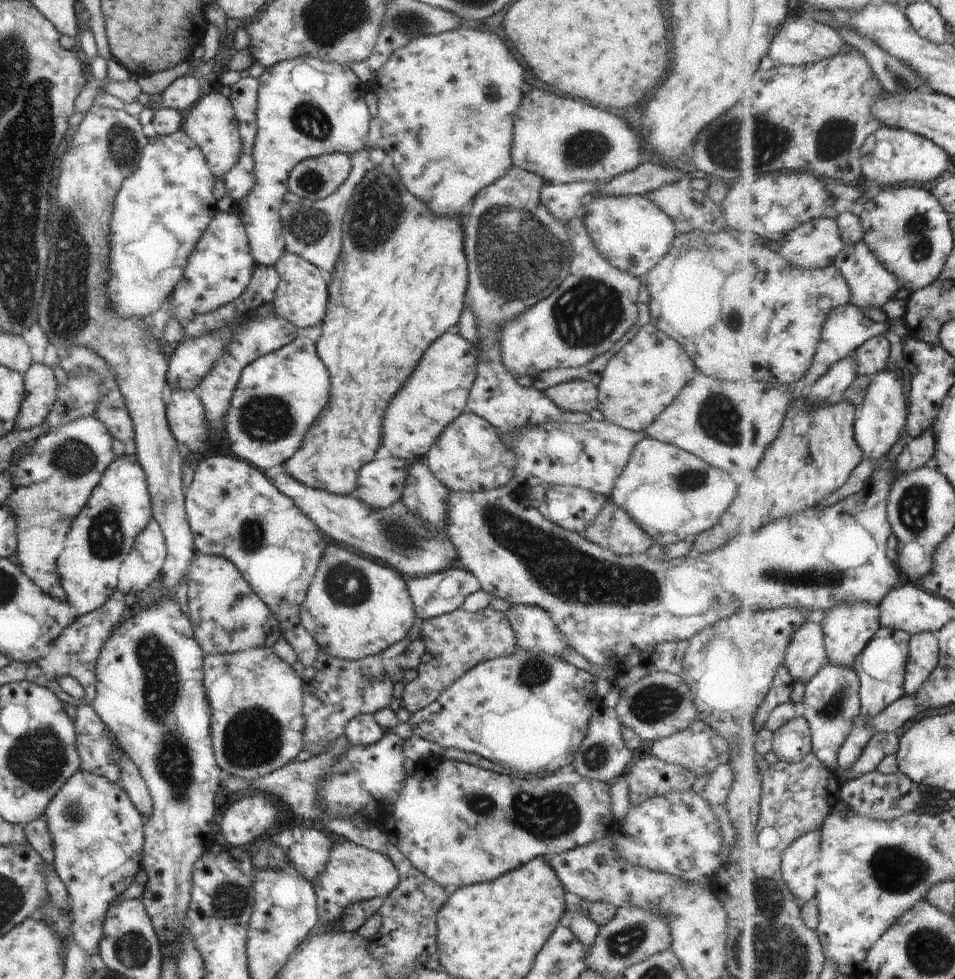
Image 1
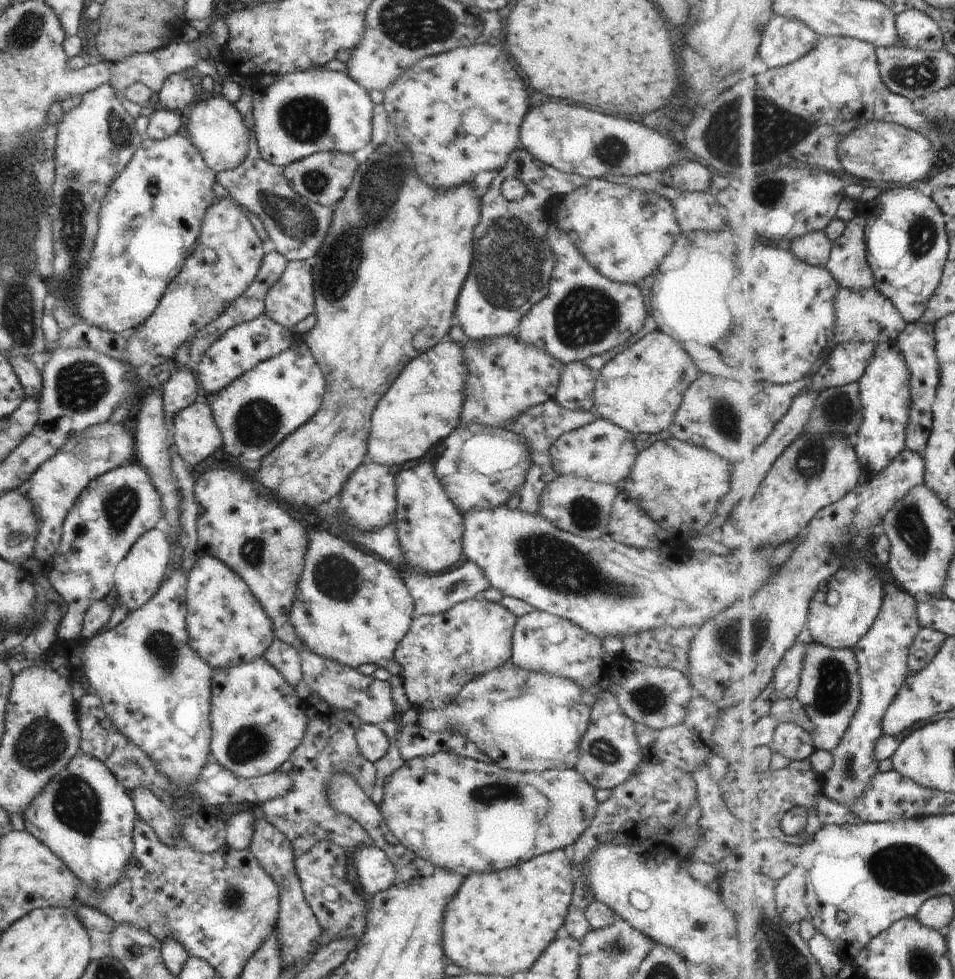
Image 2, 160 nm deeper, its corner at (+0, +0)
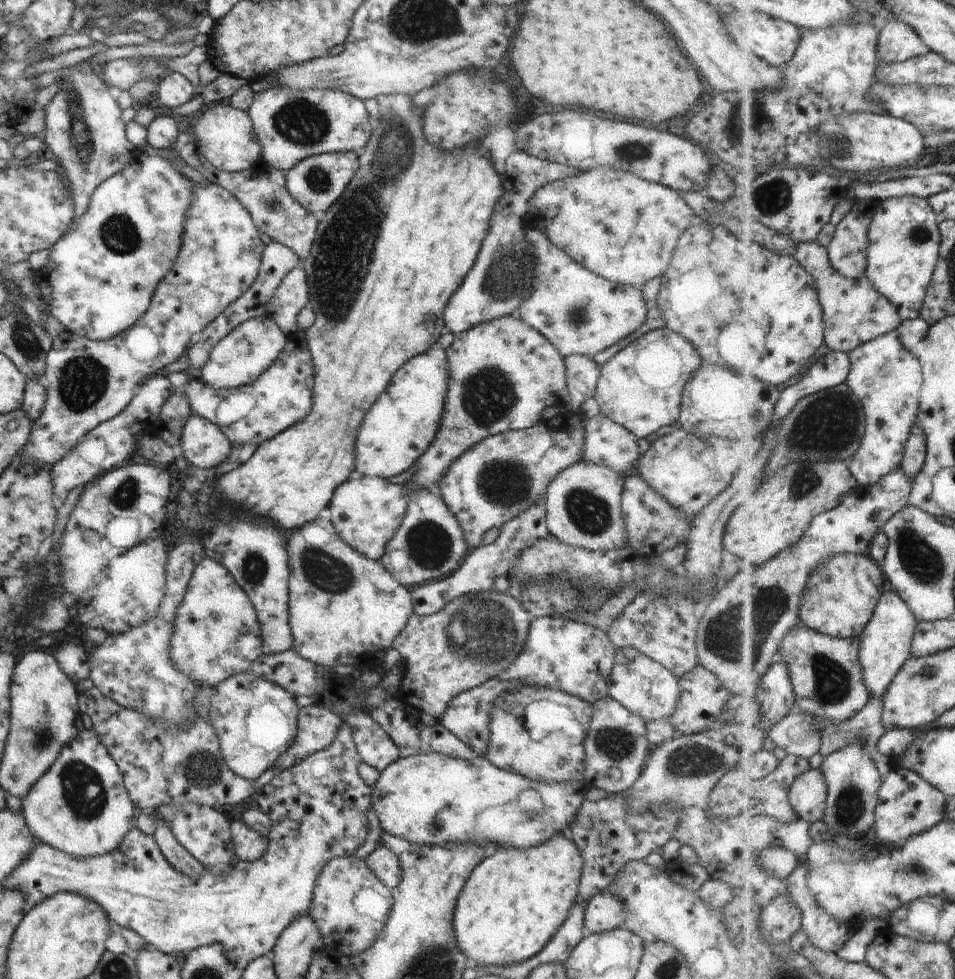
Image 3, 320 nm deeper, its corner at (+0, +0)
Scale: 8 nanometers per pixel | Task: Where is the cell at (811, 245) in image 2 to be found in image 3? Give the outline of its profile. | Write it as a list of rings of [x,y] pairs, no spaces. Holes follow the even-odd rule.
[[[819,240],[811,243],[799,243],[798,252],[795,257],[800,261],[804,268],[808,269],[816,279],[819,297],[823,304],[825,324],[827,325],[826,344],[832,351],[847,352],[850,354],[858,347],[868,344],[871,340],[878,339],[879,336],[887,335],[889,332],[896,331],[905,321],[903,313],[884,293],[876,288],[876,285],[866,274],[862,279],[850,279],[838,272],[831,263],[830,248],[824,246]]]

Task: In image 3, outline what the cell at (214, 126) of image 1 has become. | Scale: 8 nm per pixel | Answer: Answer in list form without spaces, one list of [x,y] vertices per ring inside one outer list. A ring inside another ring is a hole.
[[[228,101],[210,103],[204,111],[192,133],[198,150],[212,166],[227,173],[237,173],[262,160],[261,146],[246,111],[231,107]]]

